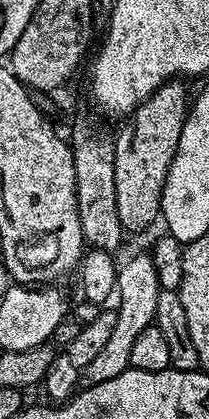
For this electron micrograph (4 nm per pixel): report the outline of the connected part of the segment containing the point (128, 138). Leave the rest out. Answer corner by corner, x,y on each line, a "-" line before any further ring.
174,77
169,82
155,89
151,97
133,110
128,116
125,128
115,135
115,206
119,208
119,221
126,232
141,231
153,222
158,222
161,213
163,185
167,181
167,173
171,169
171,161
175,157
175,149
179,149
179,133
183,133
185,116
189,114
191,95
185,92
180,78

